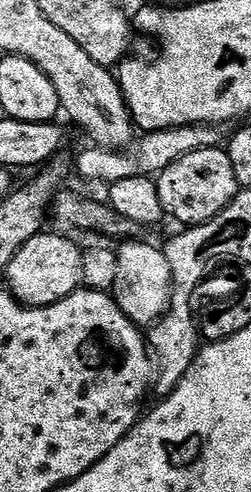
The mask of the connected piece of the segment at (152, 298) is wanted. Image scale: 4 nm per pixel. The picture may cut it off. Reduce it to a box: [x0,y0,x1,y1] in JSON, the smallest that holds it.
[110,238,172,326]

